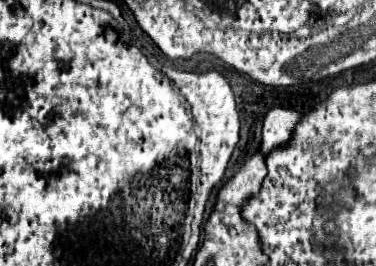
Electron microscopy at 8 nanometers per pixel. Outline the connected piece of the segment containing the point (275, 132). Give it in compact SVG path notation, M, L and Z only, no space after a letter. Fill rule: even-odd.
M270 109L264 117L262 129L262 155L268 155L270 149L286 143L292 135L292 127L300 119L300 113L292 109Z

